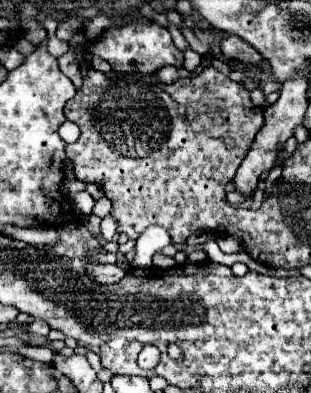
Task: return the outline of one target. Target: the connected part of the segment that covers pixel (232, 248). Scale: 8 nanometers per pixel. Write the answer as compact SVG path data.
M223 236L223 238L217 240L217 244L219 244L219 248L221 248L225 254L235 254L235 252L241 252L241 250L243 250L241 244L239 244L237 240L233 240L233 236L231 236L231 238L229 238L229 236Z

